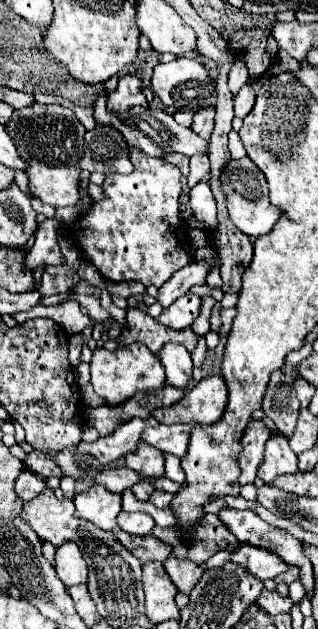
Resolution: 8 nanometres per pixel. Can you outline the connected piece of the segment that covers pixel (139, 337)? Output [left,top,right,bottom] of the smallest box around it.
[103,308,201,356]

